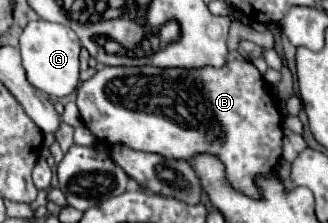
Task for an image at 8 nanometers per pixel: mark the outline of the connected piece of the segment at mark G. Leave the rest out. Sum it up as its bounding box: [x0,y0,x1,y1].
[19,21,79,99]

